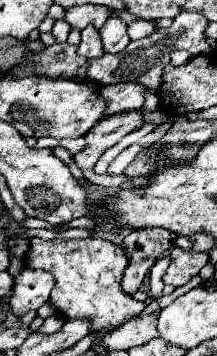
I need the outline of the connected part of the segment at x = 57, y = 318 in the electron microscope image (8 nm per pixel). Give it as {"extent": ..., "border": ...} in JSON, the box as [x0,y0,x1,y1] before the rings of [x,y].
{"extent":[37,313,65,333],"border":[[[55,313],[55,315],[51,315],[51,317],[47,317],[43,321],[43,325],[41,325],[41,329],[37,333],[55,333],[55,331],[61,329],[63,323],[65,323],[65,319],[61,319],[61,315]]]}

